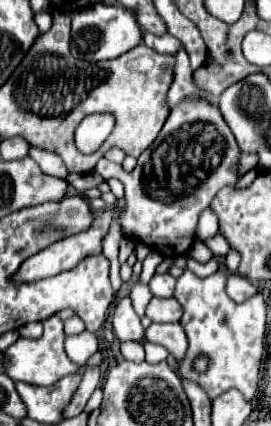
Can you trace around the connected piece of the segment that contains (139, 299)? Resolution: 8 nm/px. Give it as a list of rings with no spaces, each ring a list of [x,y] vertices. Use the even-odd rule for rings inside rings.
[[[140,281],[134,285],[134,289],[132,289],[132,293],[130,293],[130,299],[132,299],[132,303],[134,303],[134,311],[136,311],[140,317],[144,317],[146,305],[150,303],[152,297],[154,297],[154,295],[150,293],[148,285],[144,285],[144,283],[140,283]]]

